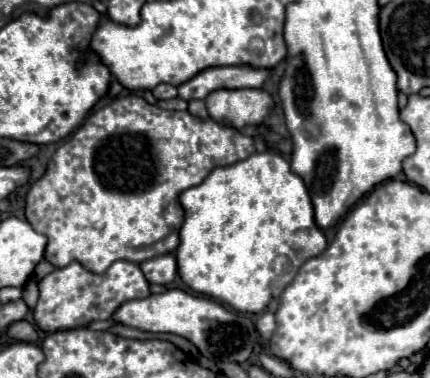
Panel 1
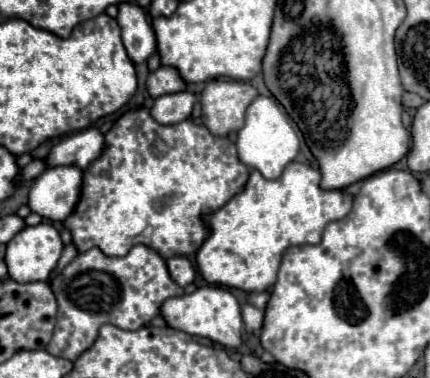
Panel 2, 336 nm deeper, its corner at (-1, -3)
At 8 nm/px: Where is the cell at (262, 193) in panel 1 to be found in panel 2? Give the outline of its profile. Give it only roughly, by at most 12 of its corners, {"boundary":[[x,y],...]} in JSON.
{"boundary":[[293,161],[205,217],[207,283],[267,291],[353,195]]}

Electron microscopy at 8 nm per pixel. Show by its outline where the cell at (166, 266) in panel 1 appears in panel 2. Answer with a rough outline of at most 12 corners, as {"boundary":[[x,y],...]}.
{"boundary":[[187,257],[167,261],[173,281],[187,287],[195,269]]}

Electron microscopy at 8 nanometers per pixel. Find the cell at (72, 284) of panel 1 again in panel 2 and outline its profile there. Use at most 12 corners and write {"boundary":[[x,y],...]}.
{"boundary":[[147,245],[97,247],[51,279],[47,351],[75,361],[101,325],[141,329],[185,293]]}

